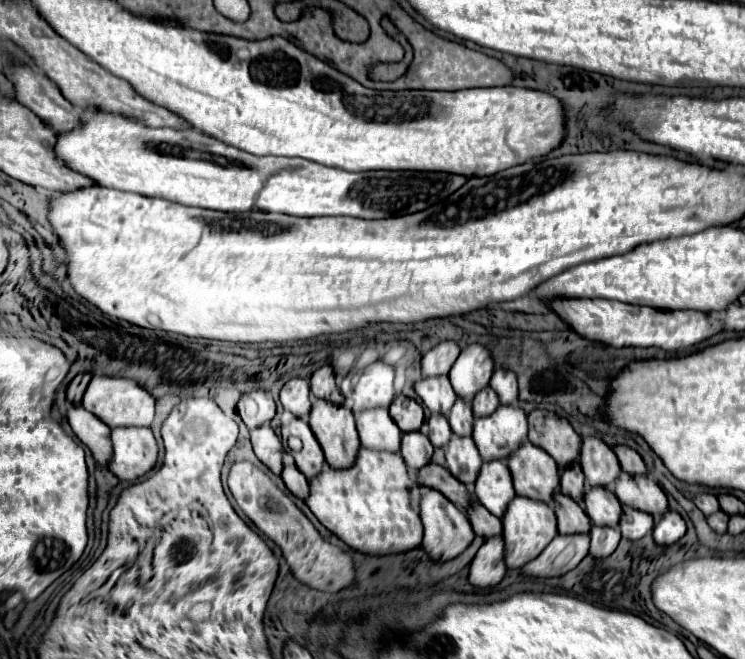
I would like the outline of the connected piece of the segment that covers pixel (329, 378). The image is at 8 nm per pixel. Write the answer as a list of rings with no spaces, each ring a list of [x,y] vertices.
[[[324,365],[314,371],[314,375],[310,379],[310,389],[312,389],[314,397],[318,397],[318,399],[328,399],[336,405],[344,403],[344,395],[340,393],[340,389],[336,387],[336,381],[334,381],[332,365]]]

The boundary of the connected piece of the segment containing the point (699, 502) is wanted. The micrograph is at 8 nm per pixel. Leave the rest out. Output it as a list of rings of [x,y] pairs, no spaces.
[[[696,493],[696,495],[694,495],[694,503],[696,503],[696,507],[698,507],[704,515],[712,515],[712,513],[716,513],[716,511],[720,509],[718,499],[716,499],[712,493]]]

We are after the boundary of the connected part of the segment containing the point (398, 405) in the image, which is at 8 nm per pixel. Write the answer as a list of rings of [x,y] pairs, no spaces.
[[[398,395],[392,405],[390,405],[390,415],[392,419],[396,421],[396,425],[408,433],[408,431],[418,431],[418,427],[422,425],[424,421],[424,413],[422,413],[422,407],[414,401],[414,399],[408,399],[404,395]]]

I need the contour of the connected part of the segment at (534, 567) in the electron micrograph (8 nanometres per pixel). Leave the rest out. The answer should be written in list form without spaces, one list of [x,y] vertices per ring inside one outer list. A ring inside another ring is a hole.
[[[556,535],[552,543],[530,563],[522,567],[526,575],[538,575],[538,577],[558,577],[576,567],[580,559],[588,553],[590,547],[590,535]]]

